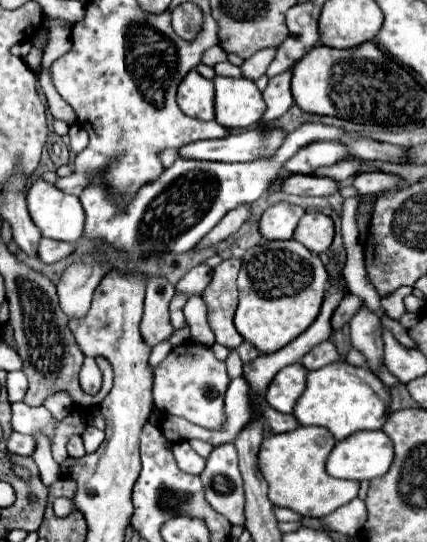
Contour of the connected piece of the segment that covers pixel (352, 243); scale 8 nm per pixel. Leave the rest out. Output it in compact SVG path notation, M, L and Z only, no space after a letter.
M359 195L345 199L341 215L341 231L343 244L347 250L347 264L343 268L345 280L349 286L349 292L359 296L371 310L375 310L379 316L385 312L379 306L379 294L375 286L369 282L367 272L365 272L365 262L363 262L363 246L359 242L358 229L355 223L355 214L358 207Z

